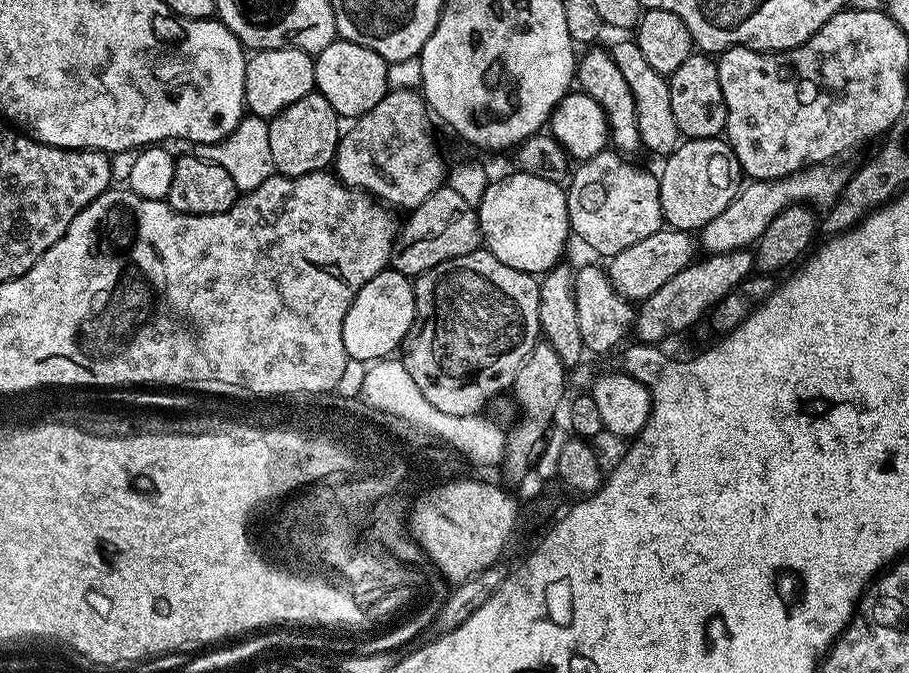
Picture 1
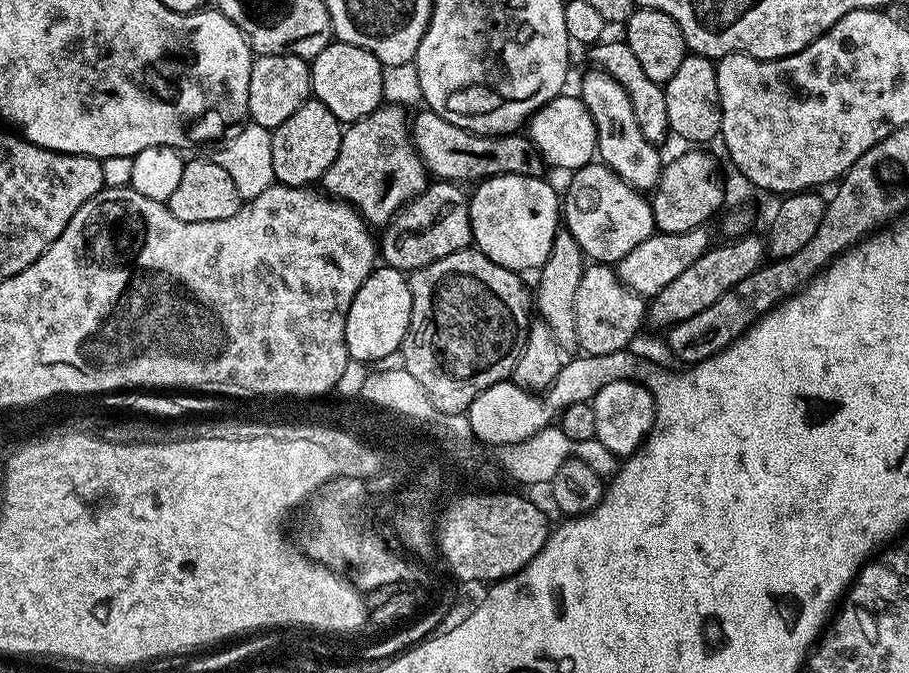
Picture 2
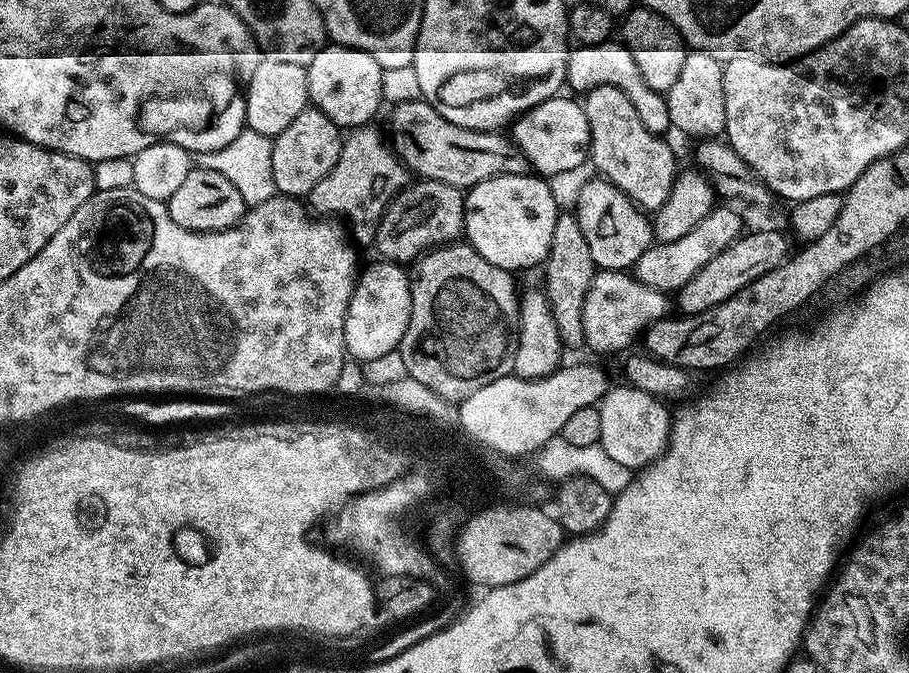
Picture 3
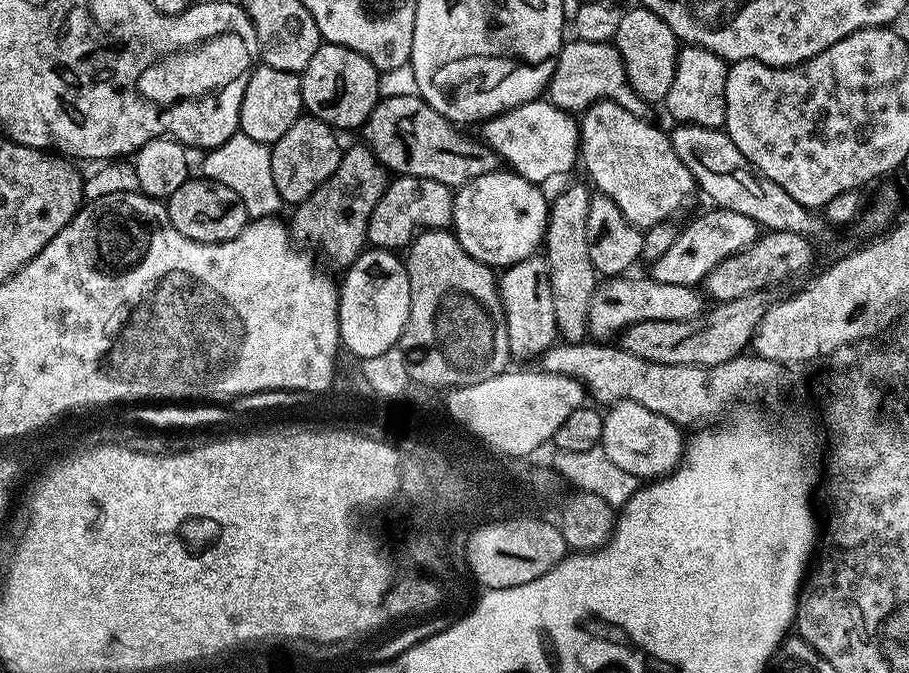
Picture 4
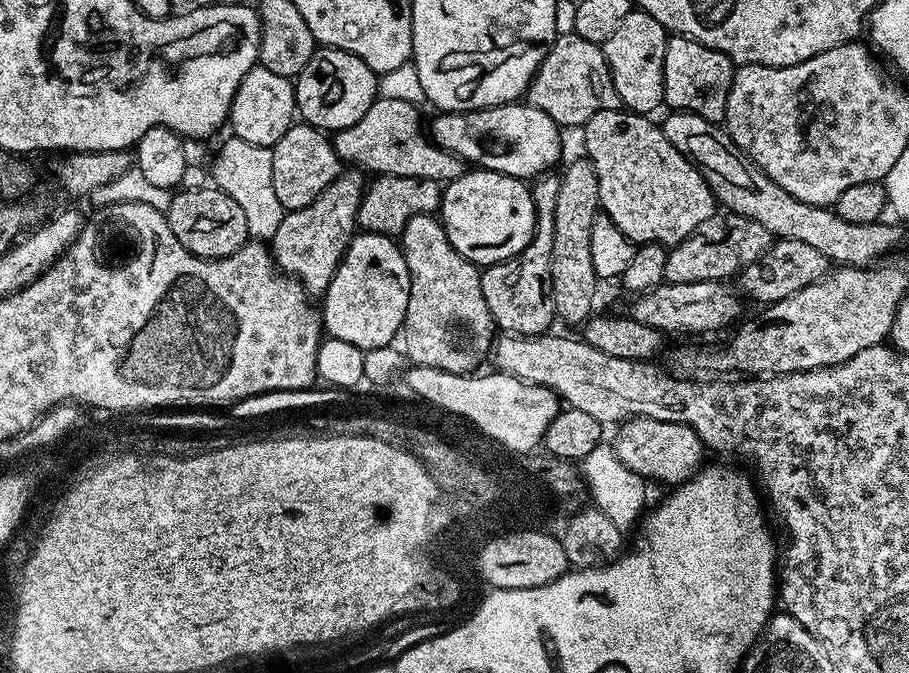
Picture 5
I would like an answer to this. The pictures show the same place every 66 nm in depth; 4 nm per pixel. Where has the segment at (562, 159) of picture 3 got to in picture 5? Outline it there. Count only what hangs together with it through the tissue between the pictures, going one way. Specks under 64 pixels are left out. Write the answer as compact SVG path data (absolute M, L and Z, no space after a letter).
M527 102L496 104L492 108L479 108L469 112L440 112L433 118L432 128L430 124L430 139L440 148L453 152L469 165L513 176L515 180L525 182L539 177L545 170L555 169L552 167L560 160L560 132L562 133L561 125L556 124L550 114L542 114L542 110Z

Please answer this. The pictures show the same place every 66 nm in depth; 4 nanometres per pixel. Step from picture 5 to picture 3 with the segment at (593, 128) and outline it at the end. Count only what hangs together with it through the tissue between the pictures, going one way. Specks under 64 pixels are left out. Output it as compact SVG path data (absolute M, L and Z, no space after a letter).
M609 84L588 88L582 96L582 107L588 123L586 156L600 171L597 173L637 205L644 206L652 199L663 201L677 169L672 148L664 141L665 137L646 130L646 126L640 124L634 106L630 106L630 98Z

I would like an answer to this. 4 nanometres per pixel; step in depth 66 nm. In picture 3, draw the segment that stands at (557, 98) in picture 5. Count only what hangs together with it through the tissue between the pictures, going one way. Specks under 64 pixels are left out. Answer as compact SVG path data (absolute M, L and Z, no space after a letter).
M620 42L612 43L581 43L576 46L580 48L574 49L568 56L569 82L574 87L580 88L579 90L586 90L598 84L609 84L618 90L622 90L622 94L626 94L626 98L630 98L630 106L634 106L634 110L640 119L640 124L646 126L646 130L657 134L667 133L670 128L667 99L650 86L646 86L642 74L638 74L638 66L634 66L634 58L628 48L624 47L623 43Z

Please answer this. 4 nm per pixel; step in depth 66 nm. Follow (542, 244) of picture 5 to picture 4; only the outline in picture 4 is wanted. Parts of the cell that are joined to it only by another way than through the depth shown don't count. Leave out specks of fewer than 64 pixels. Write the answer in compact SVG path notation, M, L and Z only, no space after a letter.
M540 254L527 256L525 260L519 260L517 264L510 264L503 269L498 276L498 291L500 303L504 305L504 321L509 333L515 334L511 337L510 348L516 352L539 353L545 348L551 348L557 339L558 333L554 316L554 305L551 302L550 284L548 282L548 270L545 257Z

